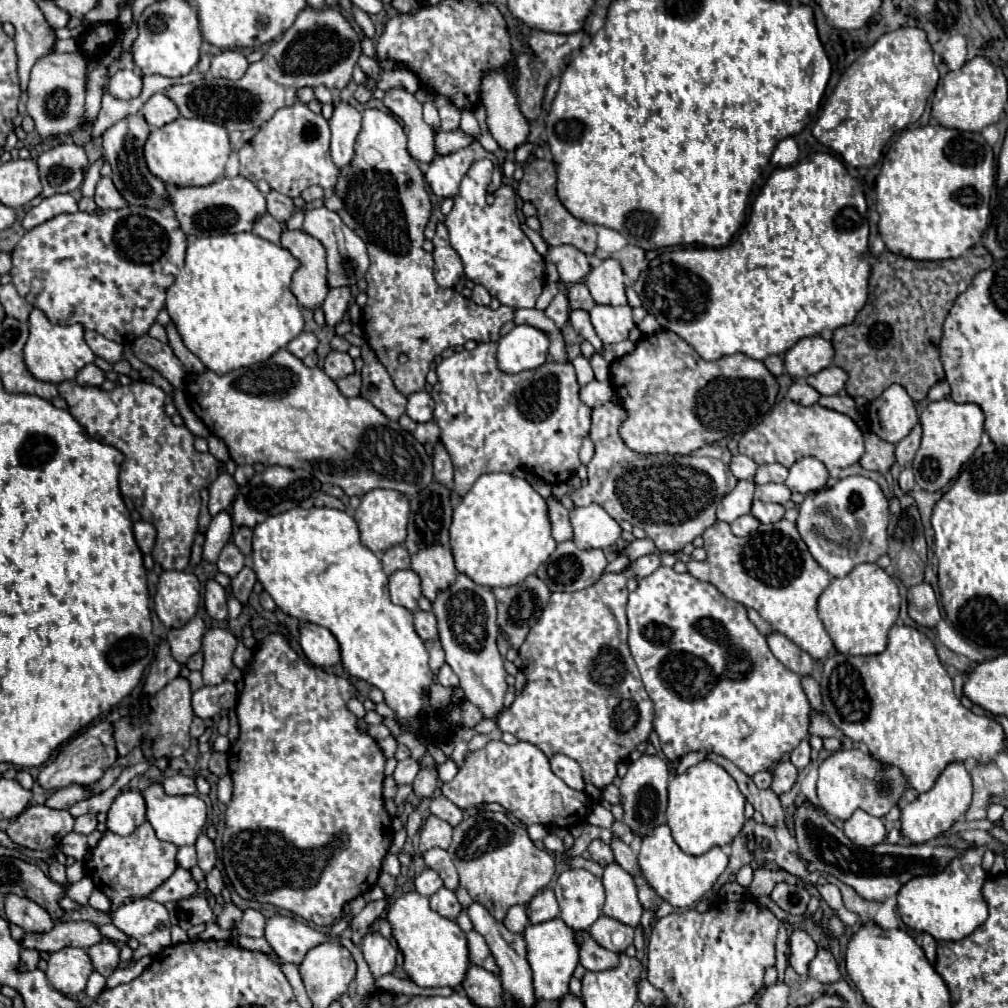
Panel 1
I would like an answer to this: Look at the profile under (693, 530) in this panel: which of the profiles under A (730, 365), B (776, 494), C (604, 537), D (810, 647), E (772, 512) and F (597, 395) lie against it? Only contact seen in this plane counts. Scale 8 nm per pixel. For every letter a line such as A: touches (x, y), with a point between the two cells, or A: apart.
A: touches (640, 452)
B: apart
C: touches (601, 508)
D: touches (708, 526)
E: apart
F: touches (601, 405)

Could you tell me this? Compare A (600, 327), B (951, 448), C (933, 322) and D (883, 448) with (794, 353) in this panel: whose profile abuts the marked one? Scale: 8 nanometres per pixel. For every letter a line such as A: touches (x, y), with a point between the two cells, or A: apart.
A: apart
B: apart
C: touches (833, 351)
D: apart

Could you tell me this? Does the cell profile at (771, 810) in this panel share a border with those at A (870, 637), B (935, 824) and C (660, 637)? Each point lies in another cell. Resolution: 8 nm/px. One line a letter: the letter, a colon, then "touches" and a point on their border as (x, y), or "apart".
A: apart
B: apart
C: touches (731, 762)

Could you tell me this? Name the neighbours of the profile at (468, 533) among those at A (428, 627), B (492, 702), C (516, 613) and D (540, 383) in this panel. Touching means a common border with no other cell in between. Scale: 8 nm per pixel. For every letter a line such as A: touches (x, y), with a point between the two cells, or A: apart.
A: apart
B: touches (473, 580)
C: touches (514, 584)
D: touches (484, 474)

